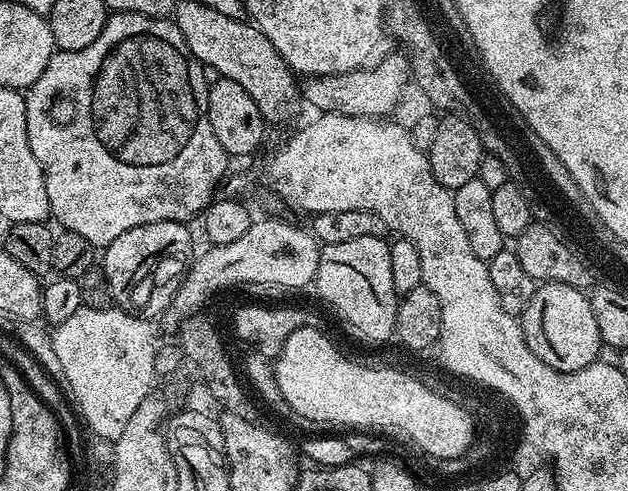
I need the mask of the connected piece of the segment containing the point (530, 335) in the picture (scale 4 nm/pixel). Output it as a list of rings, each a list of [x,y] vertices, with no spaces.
[[[539,283],[532,294],[532,302],[528,302],[521,314],[520,323],[528,350],[532,350],[540,362],[561,372],[580,370],[595,363],[599,359],[598,351],[604,348],[589,295],[581,288],[567,284]]]

